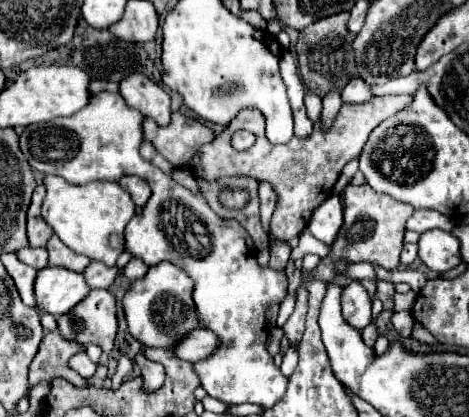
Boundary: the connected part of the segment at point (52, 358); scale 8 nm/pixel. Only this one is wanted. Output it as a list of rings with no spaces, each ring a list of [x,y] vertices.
[[[50,331],[44,335],[40,343],[40,351],[28,369],[28,387],[32,389],[40,381],[52,381],[54,377],[64,377],[76,387],[88,387],[90,381],[80,377],[74,369],[68,367],[68,359],[76,353],[84,351],[84,347],[76,341],[62,339],[60,331]]]

